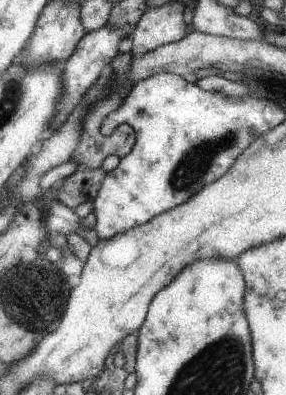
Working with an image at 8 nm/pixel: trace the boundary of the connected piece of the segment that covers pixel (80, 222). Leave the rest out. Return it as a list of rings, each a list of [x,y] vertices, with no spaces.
[[[59,202],[43,203],[41,211],[43,211],[43,221],[45,221],[45,229],[47,229],[48,233],[59,232],[63,235],[71,235],[71,233],[74,233],[75,235],[81,236],[81,229],[94,229],[96,221],[94,211],[93,213],[89,213],[87,217],[79,218],[79,215],[73,209]]]

